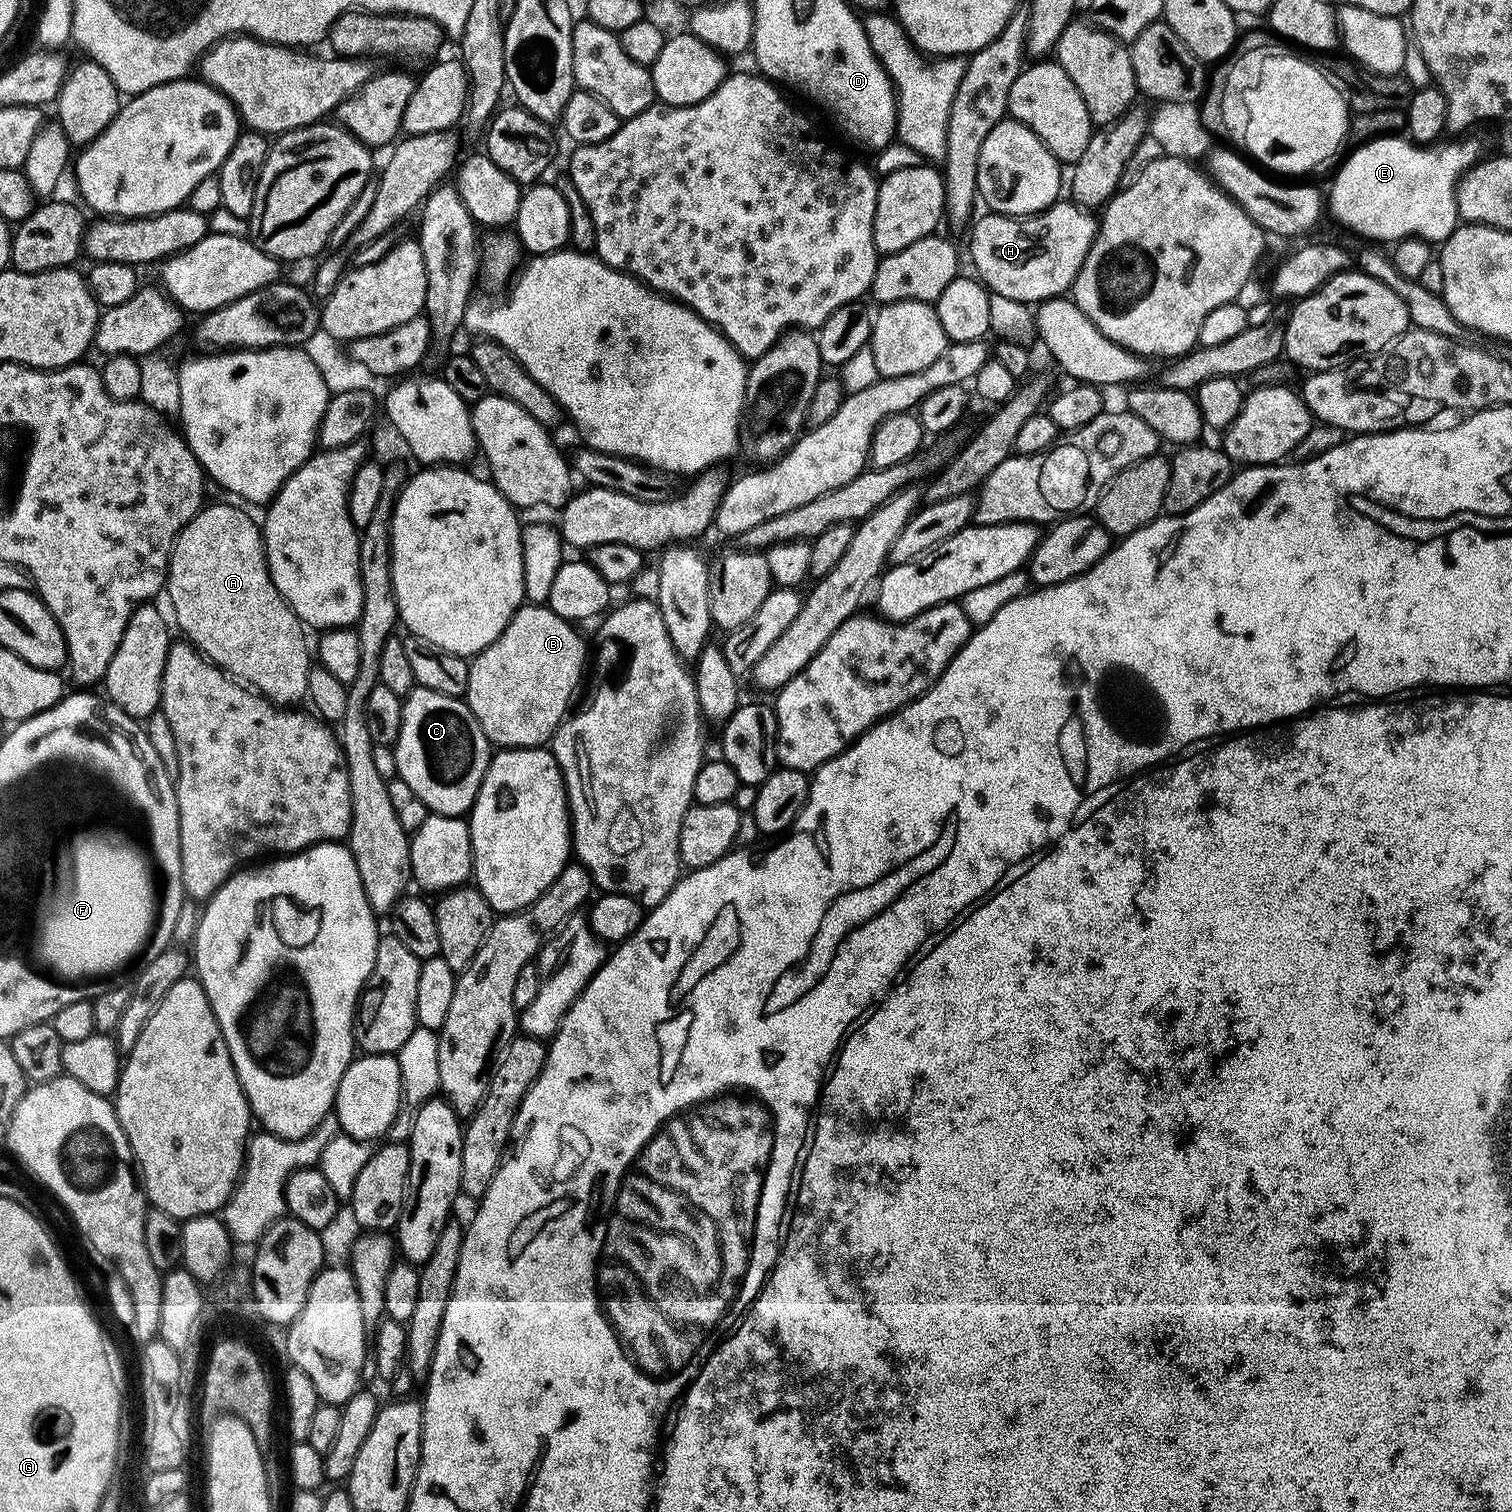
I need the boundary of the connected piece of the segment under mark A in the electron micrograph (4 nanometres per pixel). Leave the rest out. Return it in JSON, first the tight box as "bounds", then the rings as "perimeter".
{"bounds":[166,504,314,690],"perimeter":[[[216,504],[205,507],[197,516],[189,522],[176,540],[175,546],[172,548],[172,560],[168,563],[168,582],[166,585],[166,596],[172,599],[172,612],[176,615],[175,627],[185,632],[187,639],[191,641],[195,647],[201,649],[205,656],[217,664],[223,672],[227,672],[233,680],[239,680],[245,687],[253,690],[264,690],[260,688],[300,688],[307,689],[308,676],[314,667],[314,652],[308,649],[308,636],[305,621],[300,620],[298,614],[288,604],[286,598],[278,592],[274,580],[271,578],[271,570],[268,568],[268,556],[264,543],[264,534],[261,525],[251,520],[245,509],[231,508],[228,504]]]}

